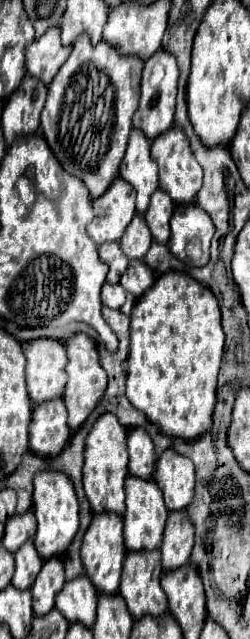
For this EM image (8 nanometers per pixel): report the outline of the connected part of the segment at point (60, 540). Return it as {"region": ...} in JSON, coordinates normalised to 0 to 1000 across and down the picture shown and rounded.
{"region":[[[168,737],[152,740],[152,746],[136,746],[136,803],[152,815],[152,828],[136,840],[136,853],[152,865],[176,875],[248,869],[312,831],[312,784],[304,784],[296,759],[280,746],[264,746],[264,740]]]}

